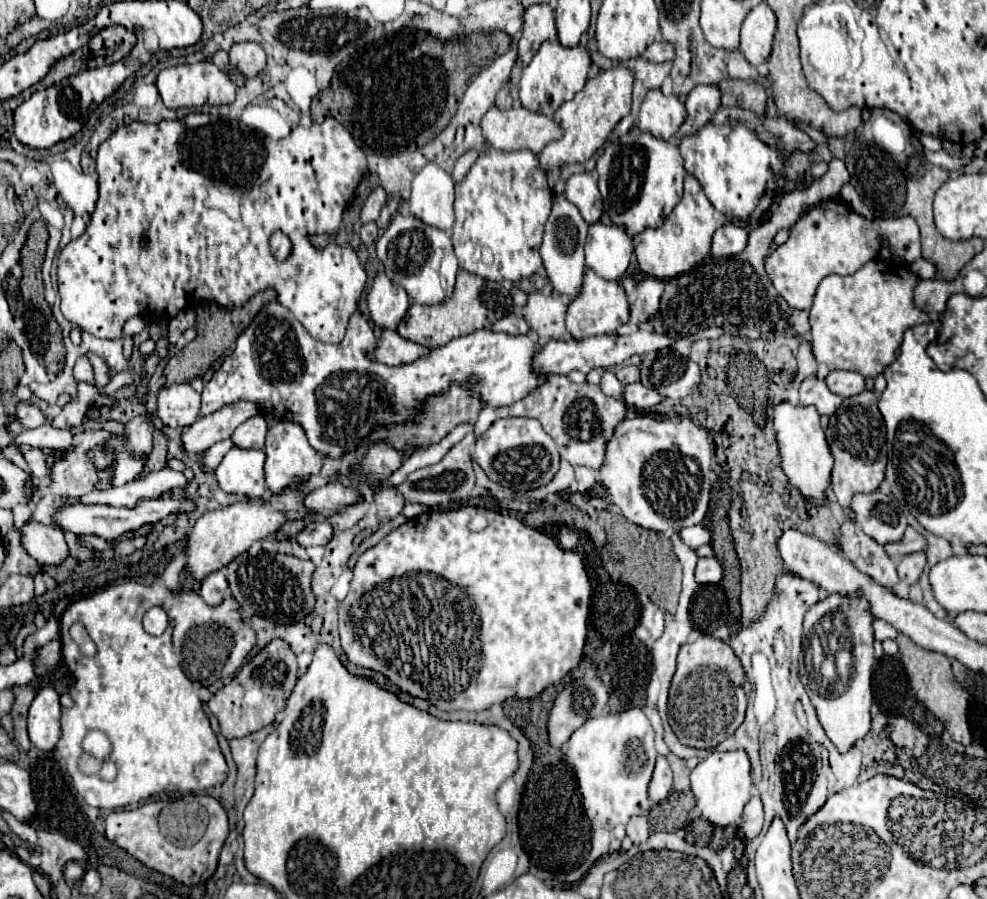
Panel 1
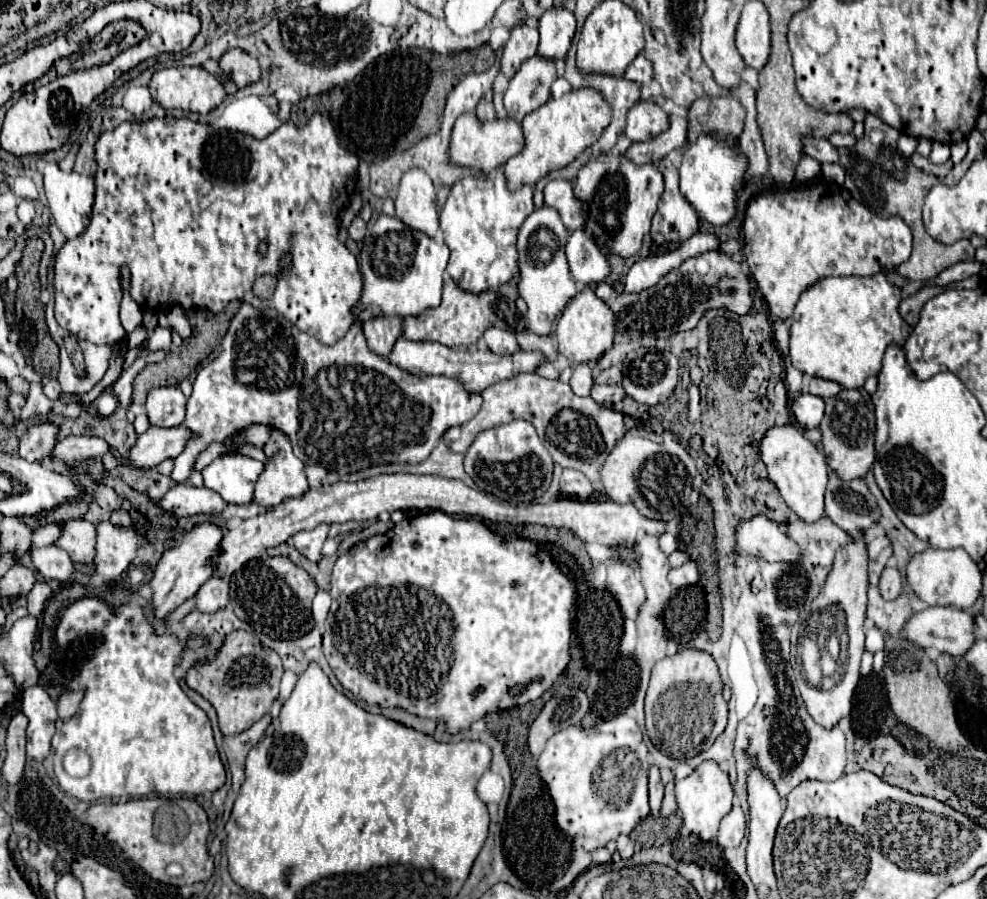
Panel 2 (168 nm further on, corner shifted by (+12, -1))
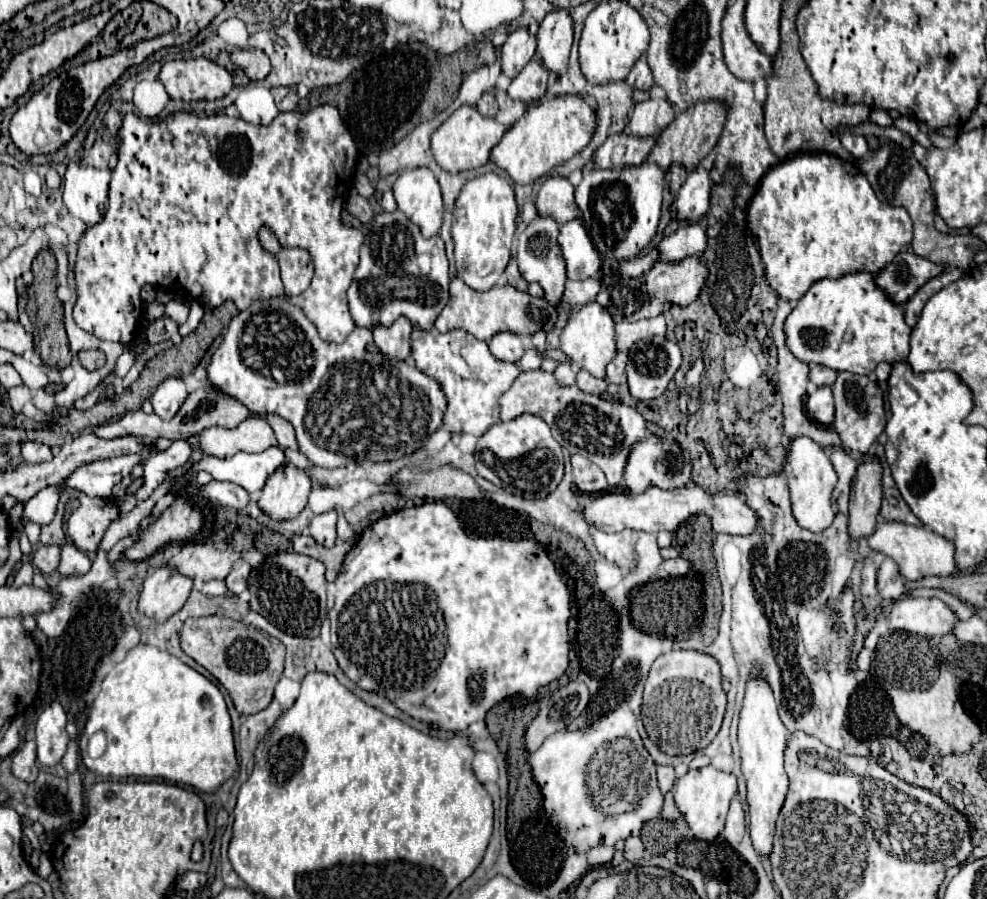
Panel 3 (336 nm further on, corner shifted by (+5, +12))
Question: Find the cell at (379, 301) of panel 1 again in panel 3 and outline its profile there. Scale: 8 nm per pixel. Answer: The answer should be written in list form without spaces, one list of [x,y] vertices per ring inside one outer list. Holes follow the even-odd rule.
[[[404,316],[398,318],[392,326],[376,326],[374,328],[374,344],[378,350],[394,360],[410,358],[410,332],[412,324]]]

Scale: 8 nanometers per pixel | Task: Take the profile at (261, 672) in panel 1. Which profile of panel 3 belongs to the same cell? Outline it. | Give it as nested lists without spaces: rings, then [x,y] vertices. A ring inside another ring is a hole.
[[[200,616],[184,622],[180,630],[180,646],[220,680],[220,684],[230,692],[240,714],[256,714],[270,704],[284,670],[284,646],[280,640],[254,626],[246,626],[240,620]]]

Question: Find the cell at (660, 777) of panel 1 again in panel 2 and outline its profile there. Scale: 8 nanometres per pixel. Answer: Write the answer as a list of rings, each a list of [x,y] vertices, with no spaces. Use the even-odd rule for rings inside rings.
[[[651,765],[651,769],[649,769],[649,805],[651,805],[651,813],[655,817],[659,815],[661,799],[663,799],[663,783],[659,777],[659,769],[655,765]]]

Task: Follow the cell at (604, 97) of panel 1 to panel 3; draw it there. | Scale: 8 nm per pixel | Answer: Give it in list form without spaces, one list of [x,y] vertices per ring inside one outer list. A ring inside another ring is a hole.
[[[558,96],[542,104],[530,106],[524,116],[506,130],[506,136],[492,148],[490,160],[508,172],[516,184],[530,184],[548,174],[554,166],[570,160],[592,138],[596,130],[596,110],[586,104],[582,96]]]

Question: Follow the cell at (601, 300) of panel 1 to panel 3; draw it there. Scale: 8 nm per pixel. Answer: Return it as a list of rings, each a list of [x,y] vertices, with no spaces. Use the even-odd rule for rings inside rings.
[[[588,302],[576,314],[572,314],[566,328],[562,330],[562,334],[560,334],[560,350],[580,370],[590,372],[596,378],[606,378],[606,366],[610,364],[610,360],[616,354],[612,316],[598,302]]]

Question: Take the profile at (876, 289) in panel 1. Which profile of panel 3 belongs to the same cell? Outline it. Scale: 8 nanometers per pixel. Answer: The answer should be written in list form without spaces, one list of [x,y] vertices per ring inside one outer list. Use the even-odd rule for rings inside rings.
[[[866,272],[848,274],[838,280],[818,280],[798,300],[796,308],[784,320],[784,334],[788,350],[802,362],[828,366],[832,370],[846,370],[852,374],[872,374],[880,362],[906,362],[910,352],[910,328],[904,322],[904,308],[894,304],[876,284],[874,276]]]

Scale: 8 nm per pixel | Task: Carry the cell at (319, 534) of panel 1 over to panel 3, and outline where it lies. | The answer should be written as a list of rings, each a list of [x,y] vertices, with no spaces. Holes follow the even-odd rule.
[[[324,512],[312,518],[310,536],[322,546],[334,546],[336,542],[336,512]]]

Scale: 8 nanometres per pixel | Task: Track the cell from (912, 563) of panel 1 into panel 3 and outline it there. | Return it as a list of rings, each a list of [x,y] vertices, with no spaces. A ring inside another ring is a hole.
[[[884,558],[882,566],[878,568],[878,592],[880,592],[880,598],[884,598],[886,602],[898,600],[906,592],[904,578],[898,574],[898,566],[890,558]]]

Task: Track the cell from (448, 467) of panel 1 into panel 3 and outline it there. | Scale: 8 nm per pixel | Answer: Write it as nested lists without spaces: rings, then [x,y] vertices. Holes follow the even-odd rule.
[[[542,370],[522,372],[516,378],[516,382],[512,384],[512,388],[500,398],[500,408],[502,408],[500,412],[502,420],[514,420],[520,414],[540,416],[550,426],[560,446],[564,446],[570,454],[574,454],[572,456],[574,482],[582,492],[588,492],[588,494],[606,492],[610,488],[608,484],[618,486],[622,482],[622,474],[624,474],[624,466],[626,466],[630,448],[638,440],[646,440],[648,436],[646,420],[642,418],[642,414],[636,408],[624,406],[614,400],[608,402],[600,396],[584,394],[576,386],[562,388],[556,384],[552,374],[542,372]]]

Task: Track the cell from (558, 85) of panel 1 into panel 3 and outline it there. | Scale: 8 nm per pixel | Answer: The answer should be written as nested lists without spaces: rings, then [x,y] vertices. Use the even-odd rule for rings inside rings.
[[[532,58],[526,64],[526,68],[512,80],[508,96],[512,100],[526,100],[526,102],[540,100],[546,94],[546,80],[548,70],[536,58]]]

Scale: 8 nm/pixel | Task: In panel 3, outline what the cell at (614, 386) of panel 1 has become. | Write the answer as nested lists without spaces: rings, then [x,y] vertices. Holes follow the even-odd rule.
[[[564,362],[564,364],[560,364],[560,366],[554,370],[554,378],[556,378],[558,384],[562,384],[562,386],[572,386],[574,380],[576,380],[576,370],[572,368],[570,362]]]

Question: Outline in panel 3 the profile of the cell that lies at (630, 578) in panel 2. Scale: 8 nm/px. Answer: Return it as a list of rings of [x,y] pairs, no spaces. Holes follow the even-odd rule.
[[[590,526],[590,536],[594,540],[594,546],[596,550],[616,562],[620,566],[620,570],[626,574],[634,568],[634,562],[636,562],[636,554],[634,554],[634,548],[632,548],[632,530],[622,530],[622,532],[602,532],[594,526]]]

